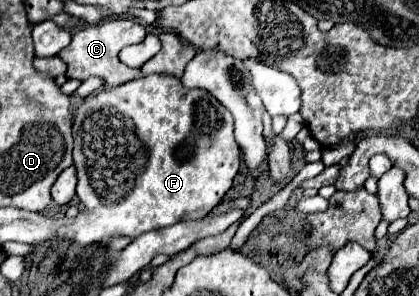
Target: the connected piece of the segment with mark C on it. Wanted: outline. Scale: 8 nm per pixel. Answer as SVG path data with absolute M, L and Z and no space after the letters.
M117 17L117 19L105 19L101 23L95 23L91 27L83 27L79 31L73 33L71 43L59 53L59 57L67 63L67 77L69 79L81 79L85 81L91 75L97 75L101 79L105 79L105 87L115 87L115 85L123 85L131 79L141 77L139 69L131 69L127 65L123 65L117 57L117 53L131 45L131 43L139 43L143 41L147 35L145 27L131 17Z

